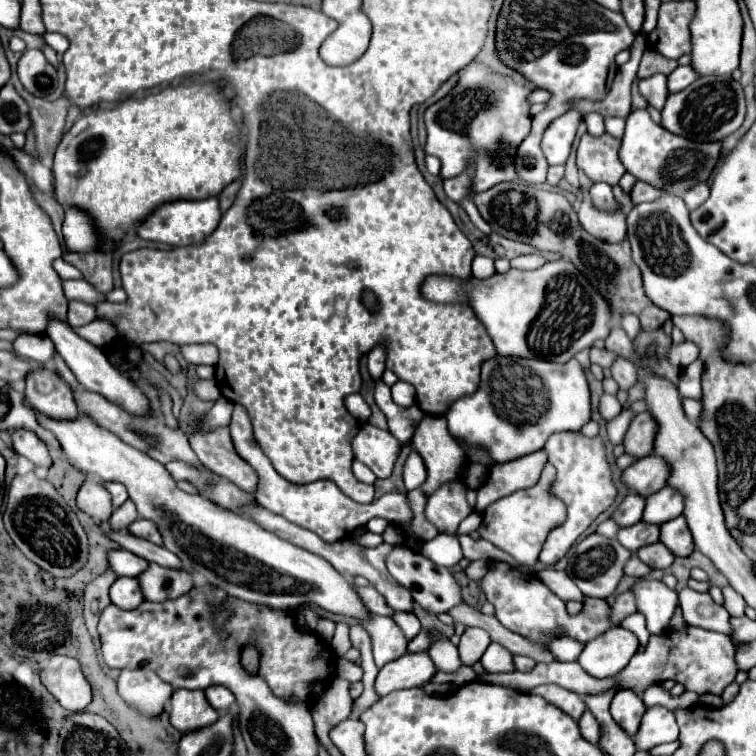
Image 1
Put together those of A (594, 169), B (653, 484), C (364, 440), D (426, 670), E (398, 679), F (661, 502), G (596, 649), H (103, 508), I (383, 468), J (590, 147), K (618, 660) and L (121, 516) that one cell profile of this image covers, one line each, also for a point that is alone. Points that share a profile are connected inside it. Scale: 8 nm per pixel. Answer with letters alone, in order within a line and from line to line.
A J
B
C I
D E
F
G K
H
L

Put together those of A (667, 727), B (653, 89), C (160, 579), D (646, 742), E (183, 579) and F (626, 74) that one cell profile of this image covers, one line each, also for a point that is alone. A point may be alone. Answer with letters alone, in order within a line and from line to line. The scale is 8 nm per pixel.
A D
B
C E
F

